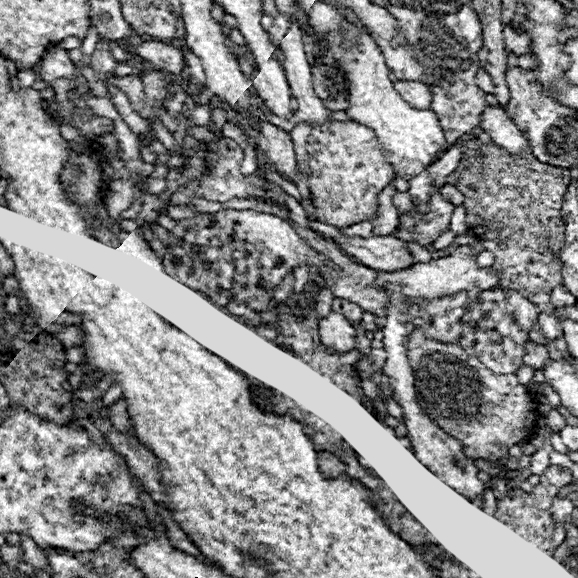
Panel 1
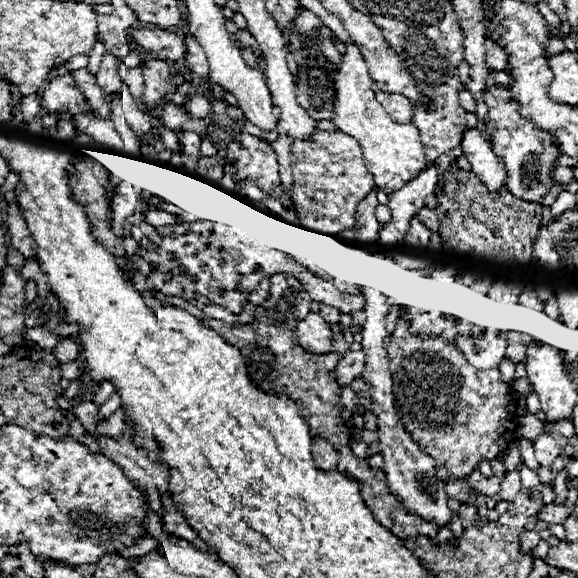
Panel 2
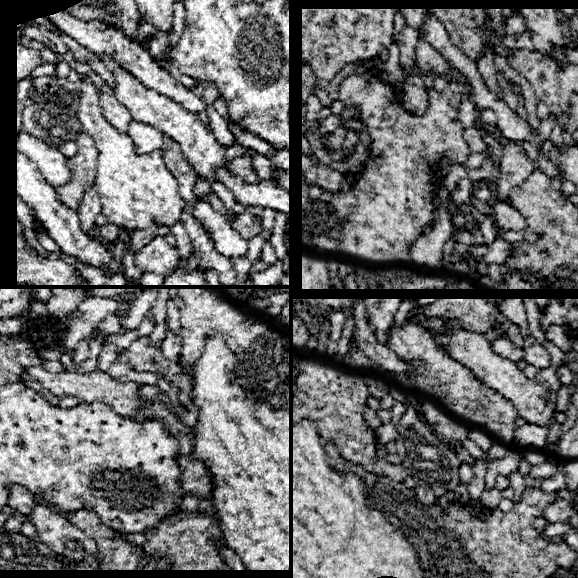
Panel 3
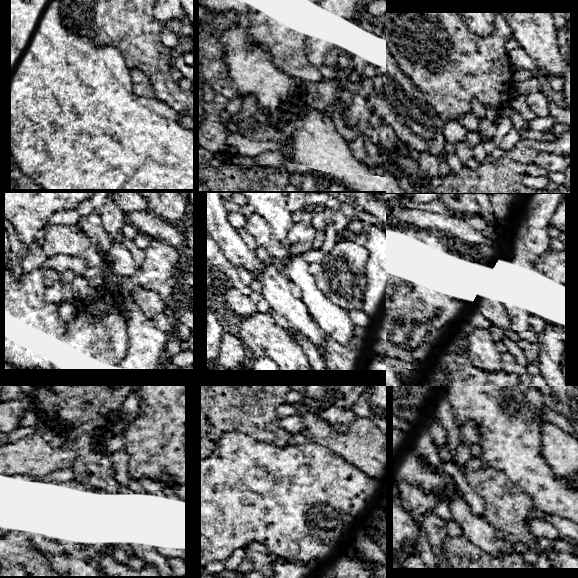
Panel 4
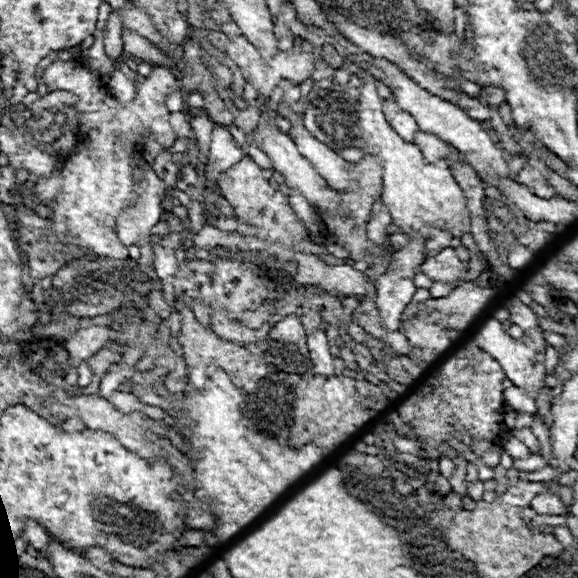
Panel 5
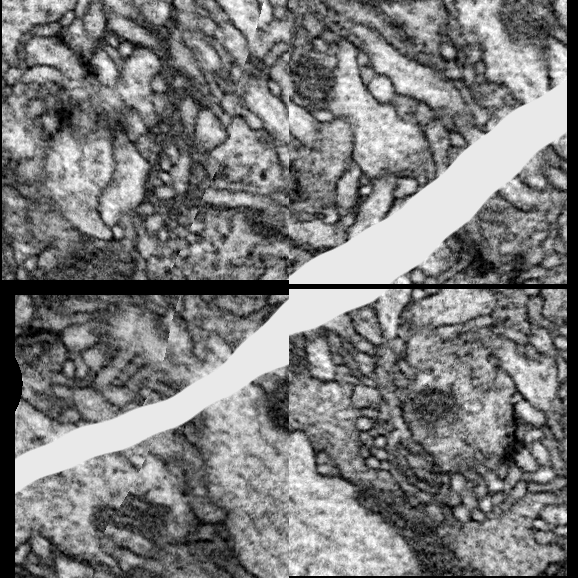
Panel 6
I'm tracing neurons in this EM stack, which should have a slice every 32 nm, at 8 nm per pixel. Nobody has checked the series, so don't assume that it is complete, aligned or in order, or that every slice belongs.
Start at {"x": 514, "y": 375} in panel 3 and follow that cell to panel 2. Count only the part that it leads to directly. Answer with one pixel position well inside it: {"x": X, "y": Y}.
{"x": 558, "y": 397}

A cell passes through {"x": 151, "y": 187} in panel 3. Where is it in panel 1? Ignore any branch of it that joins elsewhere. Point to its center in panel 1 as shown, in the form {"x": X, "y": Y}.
{"x": 410, "y": 137}

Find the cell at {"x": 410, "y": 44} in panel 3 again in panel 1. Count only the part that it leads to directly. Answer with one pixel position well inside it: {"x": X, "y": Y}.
{"x": 102, "y": 63}

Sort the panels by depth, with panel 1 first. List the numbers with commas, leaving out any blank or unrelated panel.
1, 2, 4, 6, 5, 3

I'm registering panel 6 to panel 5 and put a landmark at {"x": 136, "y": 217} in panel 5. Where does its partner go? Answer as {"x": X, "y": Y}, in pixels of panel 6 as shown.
{"x": 119, "y": 197}

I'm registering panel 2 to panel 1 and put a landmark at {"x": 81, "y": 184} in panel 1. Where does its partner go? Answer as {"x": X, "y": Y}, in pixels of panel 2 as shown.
{"x": 88, "y": 182}

